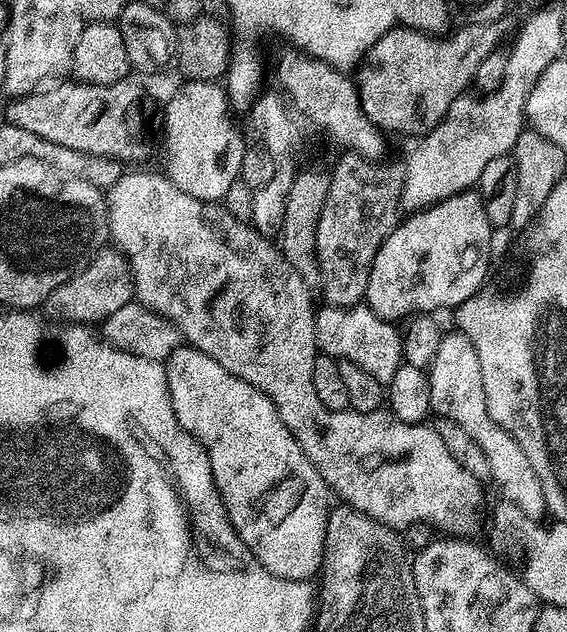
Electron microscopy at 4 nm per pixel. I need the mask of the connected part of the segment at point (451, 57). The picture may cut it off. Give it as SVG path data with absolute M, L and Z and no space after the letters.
M476 19L473 24L457 29L448 40L443 34L402 26L381 34L357 68L359 100L364 113L384 133L404 132L414 138L428 136L443 121L449 106L472 87L477 66L489 54L500 51L499 43L511 28L509 21Z

